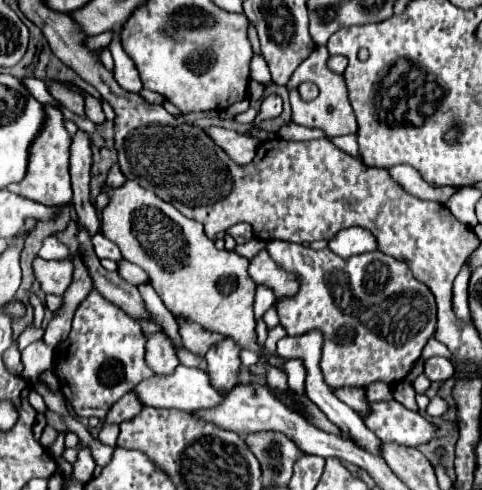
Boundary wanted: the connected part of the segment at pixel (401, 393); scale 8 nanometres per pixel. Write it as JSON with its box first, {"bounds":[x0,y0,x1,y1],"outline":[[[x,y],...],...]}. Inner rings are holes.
{"bounds":[394,384,418,412],"outline":[[[396,384],[394,386],[394,398],[400,402],[400,404],[404,404],[408,410],[414,410],[414,412],[418,412],[418,406],[416,406],[416,400],[414,400],[414,396],[416,396],[416,392],[414,392],[414,388],[410,386],[410,384]]]}

